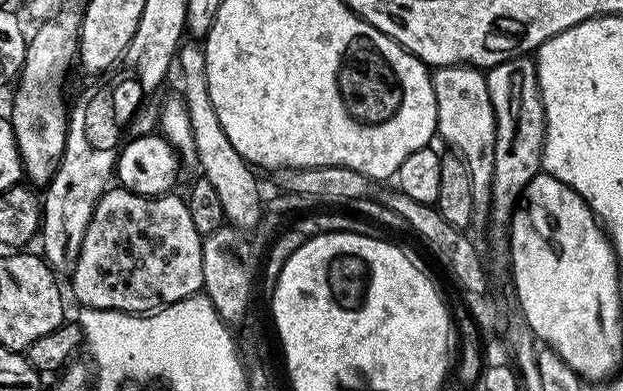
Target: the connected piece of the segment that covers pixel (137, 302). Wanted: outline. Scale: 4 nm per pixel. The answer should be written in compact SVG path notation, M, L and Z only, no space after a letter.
M109 187L105 189L94 207L92 218L86 227L86 235L82 239L80 254L70 274L72 293L81 301L79 303L81 306L89 309L125 309L129 313L147 314L149 311L162 309L165 305L169 305L170 303L178 303L182 299L193 297L195 293L203 290L202 247L204 246L204 238L200 236L199 231L194 228L194 222L190 220L187 200L185 200L183 196L176 196L177 194L175 192L170 192L159 197L143 197L137 193L131 193L129 189L123 187Z

